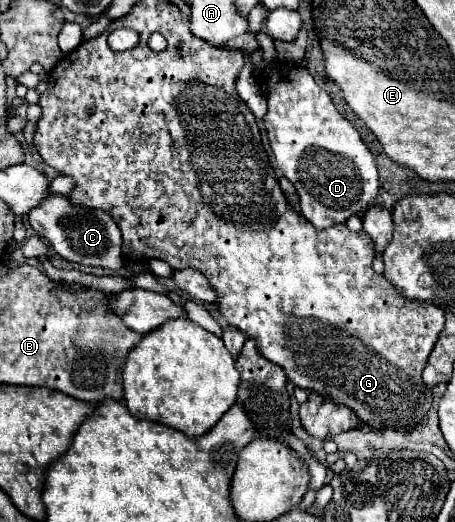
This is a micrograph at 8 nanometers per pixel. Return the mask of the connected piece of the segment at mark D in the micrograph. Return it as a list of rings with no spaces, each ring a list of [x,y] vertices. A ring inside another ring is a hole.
[[[270,64],[270,74],[266,74],[268,92],[268,112],[264,116],[264,126],[268,132],[270,148],[276,156],[278,168],[294,184],[300,196],[300,210],[314,228],[330,228],[338,222],[346,222],[350,216],[362,216],[378,194],[378,170],[374,156],[362,142],[358,130],[336,110],[332,98],[322,90],[306,68],[296,68],[296,72],[280,72],[276,64]]]

